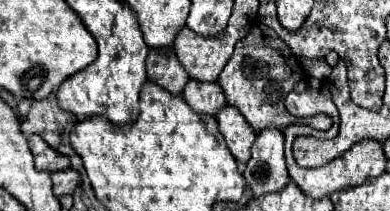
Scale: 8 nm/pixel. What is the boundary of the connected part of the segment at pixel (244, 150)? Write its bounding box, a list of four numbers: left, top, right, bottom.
[217,107,255,163]

